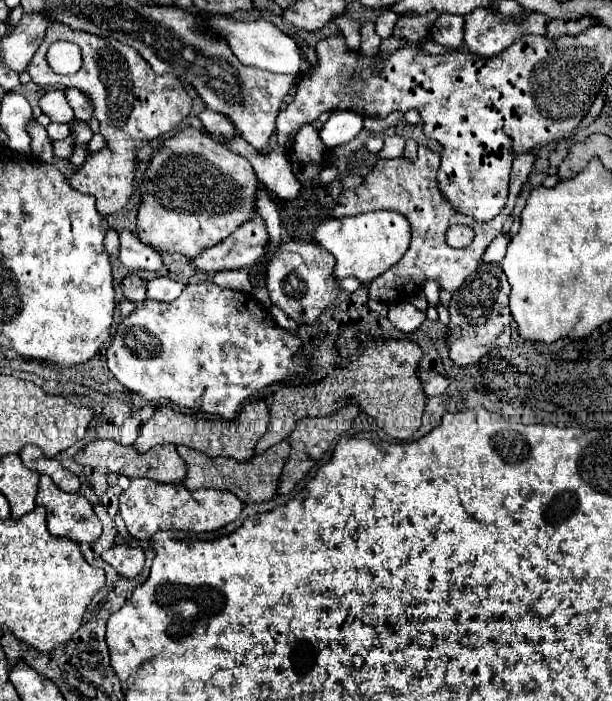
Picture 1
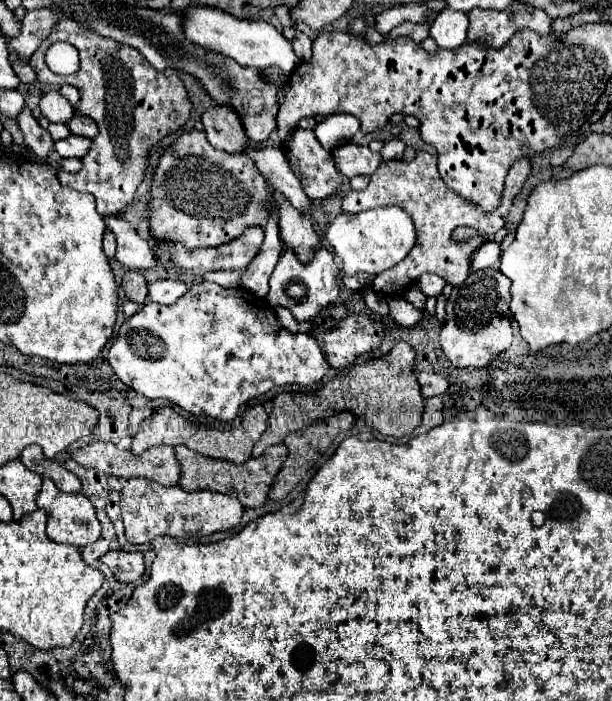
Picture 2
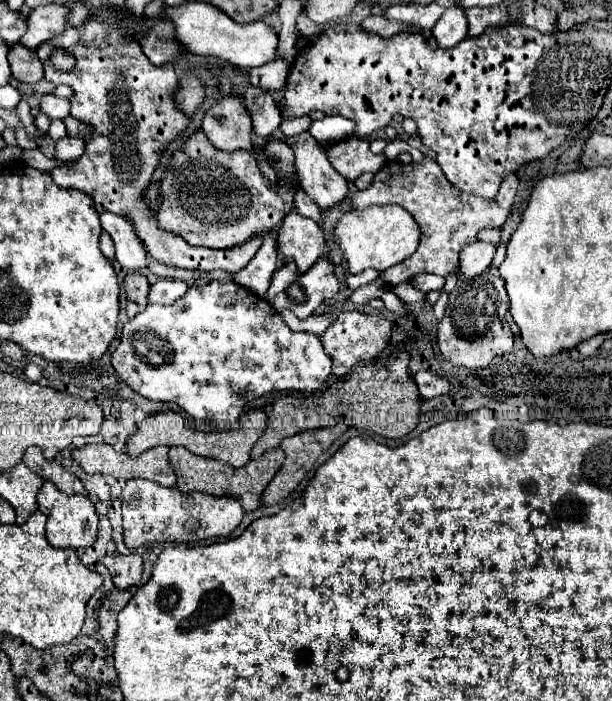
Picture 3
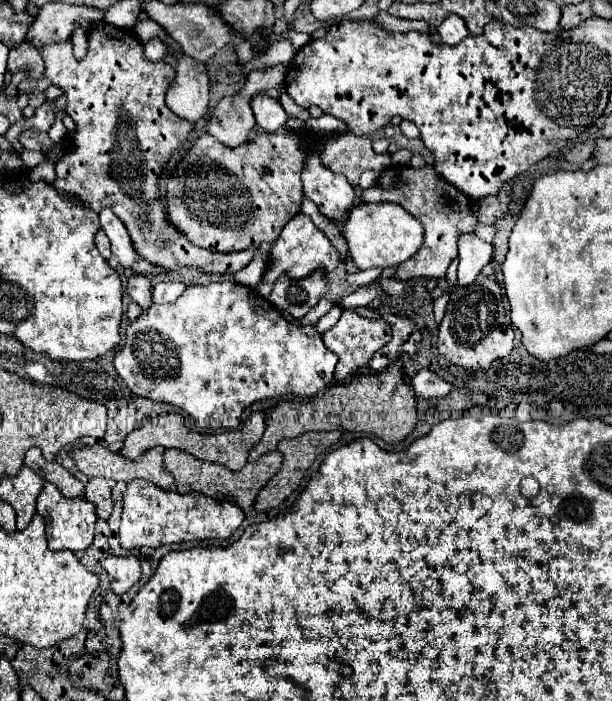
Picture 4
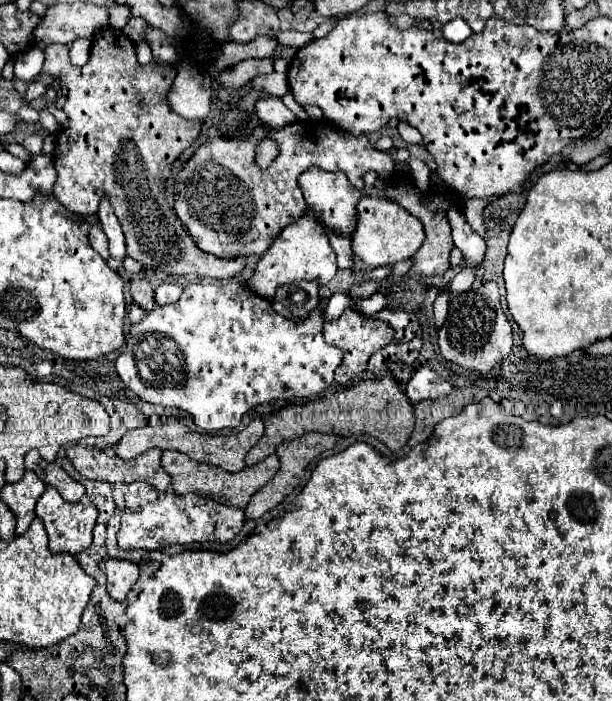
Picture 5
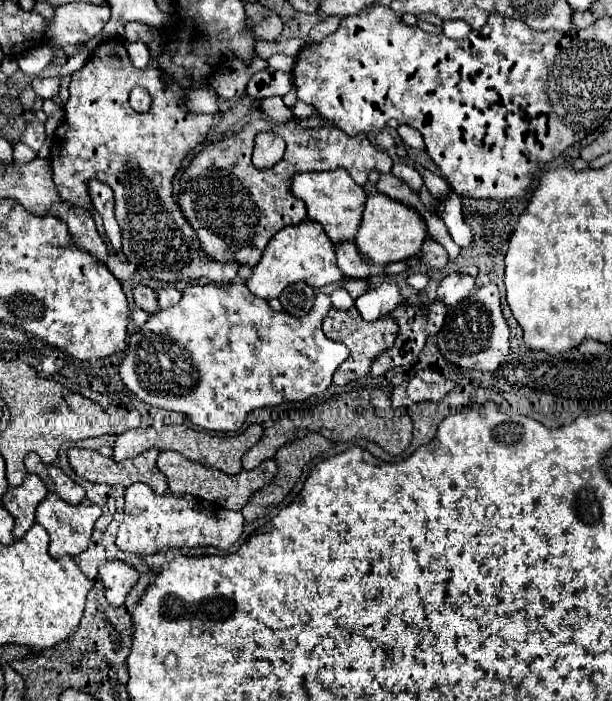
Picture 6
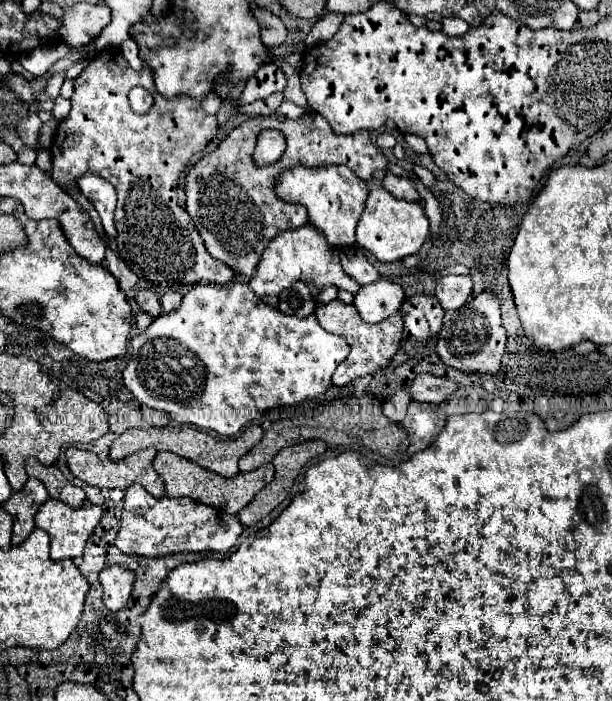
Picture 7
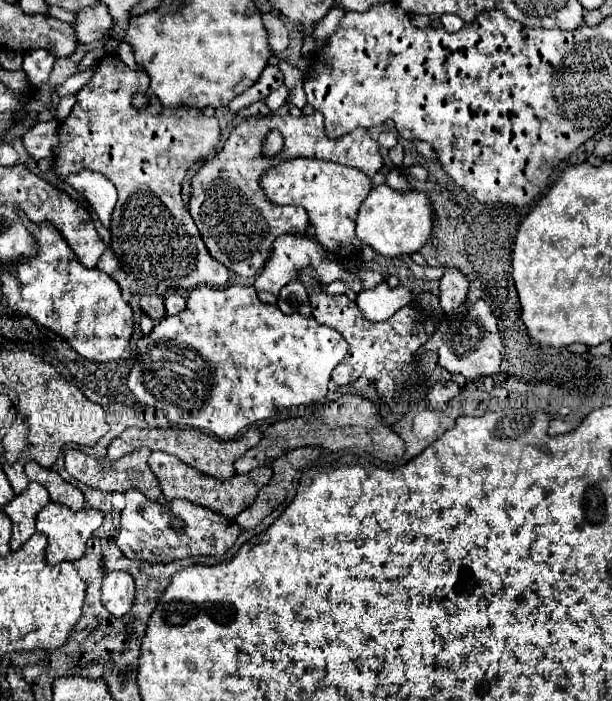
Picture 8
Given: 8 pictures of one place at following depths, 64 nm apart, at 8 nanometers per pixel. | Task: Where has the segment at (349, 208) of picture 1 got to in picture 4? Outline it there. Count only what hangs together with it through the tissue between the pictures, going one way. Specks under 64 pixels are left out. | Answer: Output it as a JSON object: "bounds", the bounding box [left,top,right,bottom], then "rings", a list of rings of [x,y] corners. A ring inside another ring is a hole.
{"bounds":[362,166,512,282],"rings":[[[392,166],[380,174],[378,182],[372,188],[362,192],[362,200],[364,202],[396,202],[422,222],[426,234],[424,234],[424,242],[420,250],[410,260],[400,264],[394,276],[396,280],[408,282],[412,278],[442,278],[452,258],[456,258],[458,254],[458,248],[456,248],[458,236],[474,232],[474,226],[478,222],[492,224],[498,218],[502,218],[504,212],[508,210],[510,190],[512,186],[506,184],[498,196],[480,200],[480,210],[474,212],[470,206],[470,200],[460,190],[450,186],[444,178],[440,178],[432,166],[426,166],[422,170],[414,170],[410,166]]]}

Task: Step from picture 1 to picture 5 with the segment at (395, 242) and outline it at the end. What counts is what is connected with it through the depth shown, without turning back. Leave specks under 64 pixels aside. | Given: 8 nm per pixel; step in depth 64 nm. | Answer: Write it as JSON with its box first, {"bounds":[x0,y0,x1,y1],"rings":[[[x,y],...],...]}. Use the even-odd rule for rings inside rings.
{"bounds":[352,196,424,266],"rings":[[[364,196],[358,204],[358,226],[352,234],[352,250],[354,256],[364,260],[368,266],[394,266],[400,260],[406,260],[416,254],[416,250],[424,242],[424,226],[422,222],[412,216],[406,208],[402,208],[398,202],[392,202],[388,198],[374,198]]]}

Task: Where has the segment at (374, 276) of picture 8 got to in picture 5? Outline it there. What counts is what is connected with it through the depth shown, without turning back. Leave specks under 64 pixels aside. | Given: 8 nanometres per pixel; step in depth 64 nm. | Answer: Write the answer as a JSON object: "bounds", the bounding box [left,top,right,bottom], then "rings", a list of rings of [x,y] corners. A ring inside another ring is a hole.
{"bounds":[330,234,354,270],"rings":[[[330,234],[330,244],[336,252],[336,260],[338,260],[338,268],[342,270],[354,270],[354,254],[352,254],[352,246],[350,246],[350,238],[342,236],[342,234]]]}

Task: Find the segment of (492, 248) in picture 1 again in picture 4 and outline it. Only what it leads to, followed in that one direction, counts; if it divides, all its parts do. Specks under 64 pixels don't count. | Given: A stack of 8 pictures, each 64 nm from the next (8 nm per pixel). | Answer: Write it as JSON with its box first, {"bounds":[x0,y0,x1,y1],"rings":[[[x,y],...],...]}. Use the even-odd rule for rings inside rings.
{"bounds":[456,234,492,286],"rings":[[[464,234],[458,242],[458,278],[456,286],[468,286],[476,280],[480,270],[490,262],[492,258],[492,246],[484,240],[480,240],[476,234]]]}

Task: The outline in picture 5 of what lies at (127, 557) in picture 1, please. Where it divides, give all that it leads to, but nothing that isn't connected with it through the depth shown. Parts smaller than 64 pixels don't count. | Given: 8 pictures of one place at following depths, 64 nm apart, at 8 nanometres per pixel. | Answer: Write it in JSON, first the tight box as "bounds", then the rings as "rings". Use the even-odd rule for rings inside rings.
{"bounds":[102,558,138,600],"rings":[[[110,558],[102,564],[102,572],[106,574],[106,588],[112,600],[124,600],[138,580],[138,564],[128,560]]]}

